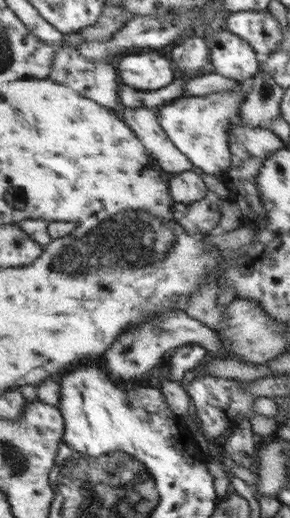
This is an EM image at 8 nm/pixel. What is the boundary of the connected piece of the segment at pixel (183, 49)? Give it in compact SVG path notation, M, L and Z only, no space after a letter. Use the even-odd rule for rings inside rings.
M202 35L191 36L182 44L175 45L171 57L178 68L177 72L191 77L211 69L210 47L207 37Z

